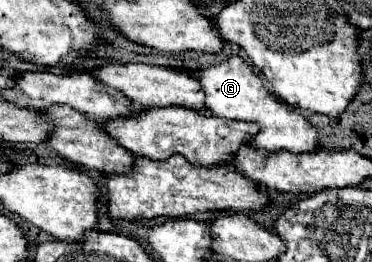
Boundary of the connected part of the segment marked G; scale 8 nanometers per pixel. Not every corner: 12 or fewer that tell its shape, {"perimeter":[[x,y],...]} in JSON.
{"perimeter":[[239,58],[193,72],[219,118],[257,122],[267,152],[311,152],[317,128]]}

